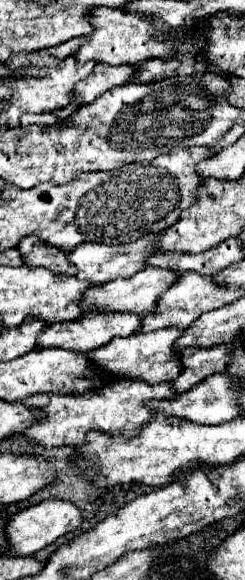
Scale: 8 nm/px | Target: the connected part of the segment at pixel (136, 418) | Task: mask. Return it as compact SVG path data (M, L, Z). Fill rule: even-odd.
M121 379L115 385L109 385L103 389L103 393L87 393L87 397L57 397L57 395L35 395L27 397L25 401L31 401L37 409L43 411L43 417L39 423L35 423L23 437L33 439L39 445L45 447L59 447L59 445L71 445L71 447L81 447L85 445L85 437L91 431L107 433L111 437L125 437L133 439L141 433L143 423L151 421L153 417L159 415L153 407L147 403L153 399L175 399L177 393L173 391L169 381L153 383L149 385L147 381L141 379Z

